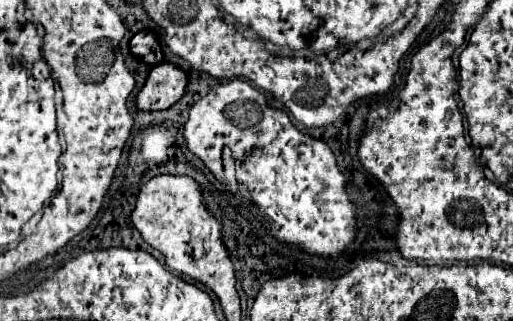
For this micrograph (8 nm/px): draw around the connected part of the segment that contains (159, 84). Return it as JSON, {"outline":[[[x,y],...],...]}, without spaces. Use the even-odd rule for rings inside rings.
{"outline":[[[163,61],[151,67],[147,83],[137,95],[137,107],[141,111],[169,109],[185,95],[187,83],[189,77],[185,71],[181,71],[177,65]]]}

